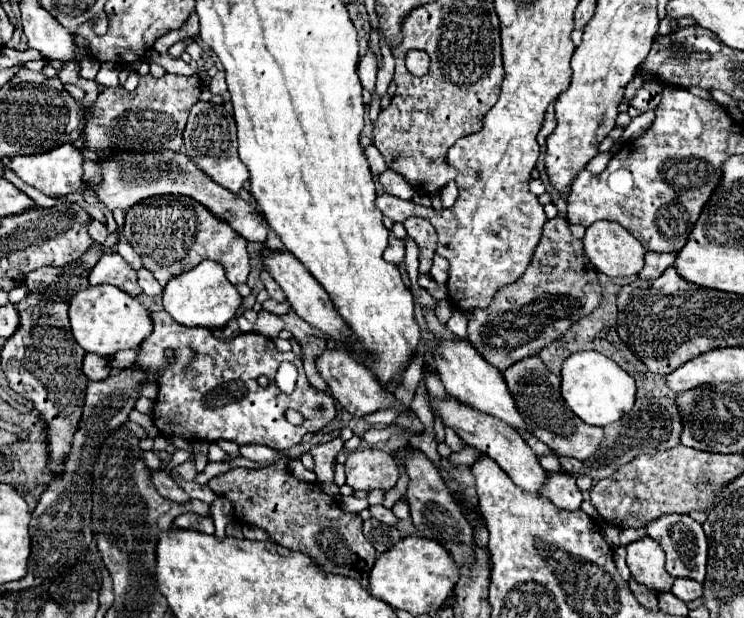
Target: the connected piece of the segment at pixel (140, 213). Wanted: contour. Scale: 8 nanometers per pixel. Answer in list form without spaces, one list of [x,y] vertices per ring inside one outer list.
[[[159,198],[149,206],[141,202],[139,206],[133,206],[127,212],[123,236],[141,256],[143,268],[147,268],[163,288],[171,278],[195,268],[203,260],[219,262],[225,268],[227,278],[235,286],[247,282],[249,276],[247,240],[239,238],[239,234],[235,234],[235,230],[231,230],[227,222],[219,222],[215,216],[207,214],[207,210],[203,210],[203,206],[199,206],[199,202],[195,200]]]

